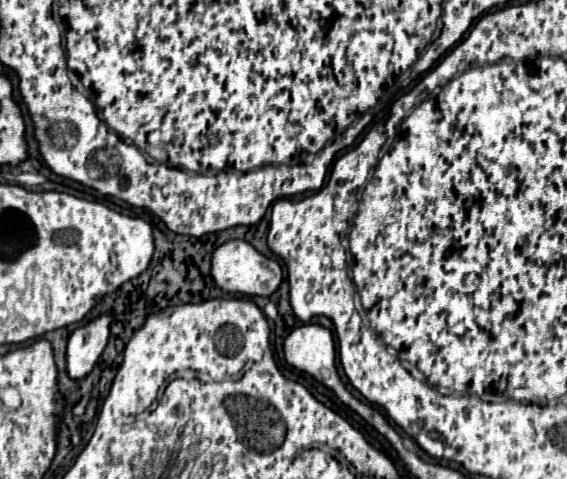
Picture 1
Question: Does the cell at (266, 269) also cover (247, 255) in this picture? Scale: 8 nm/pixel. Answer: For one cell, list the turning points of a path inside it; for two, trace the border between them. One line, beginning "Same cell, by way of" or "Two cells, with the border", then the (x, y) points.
Same cell, by way of (254, 266)

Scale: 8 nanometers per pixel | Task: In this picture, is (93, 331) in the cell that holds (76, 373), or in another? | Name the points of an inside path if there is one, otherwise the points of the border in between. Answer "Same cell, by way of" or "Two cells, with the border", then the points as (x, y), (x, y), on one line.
Same cell, by way of (85, 350)

